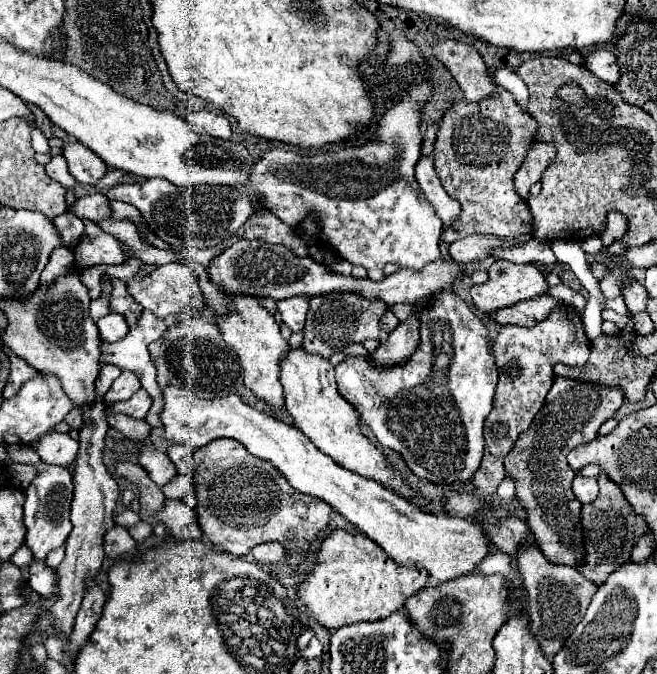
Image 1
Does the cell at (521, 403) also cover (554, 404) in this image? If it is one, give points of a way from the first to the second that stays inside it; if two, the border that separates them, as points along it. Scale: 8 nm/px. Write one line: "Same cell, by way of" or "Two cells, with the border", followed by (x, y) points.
Two cells, with the border (506, 476), (504, 458), (515, 446), (515, 441), (517, 441), (519, 435), (531, 426), (535, 415), (545, 404), (545, 399), (550, 391)

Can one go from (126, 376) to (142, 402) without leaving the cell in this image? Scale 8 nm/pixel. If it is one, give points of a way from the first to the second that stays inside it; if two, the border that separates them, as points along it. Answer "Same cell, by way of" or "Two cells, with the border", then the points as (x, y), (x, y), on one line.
Two cells, with the border (107, 405), (118, 403), (121, 401), (127, 401), (127, 399), (130, 399), (133, 396), (133, 393), (136, 393), (141, 388)

